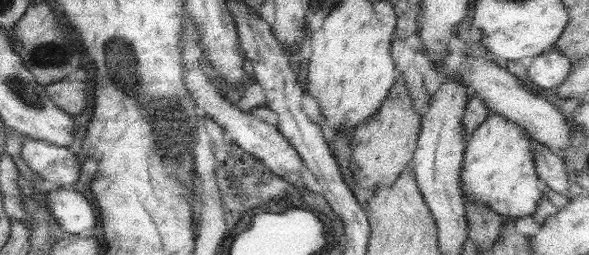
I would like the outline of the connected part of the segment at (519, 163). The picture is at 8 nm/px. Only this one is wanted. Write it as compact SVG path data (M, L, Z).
M475 94L468 96L465 101L465 111L461 117L461 126L464 131L463 140L467 141L463 149L461 169L459 169L462 196L471 202L487 206L505 219L531 215L537 207L543 190L537 188L538 177L533 165L533 154L531 154L531 144L529 144L530 137L515 123L507 121L507 118L503 118L499 114L493 114L489 118L485 115L487 115L487 108L485 108L483 100L477 98Z

